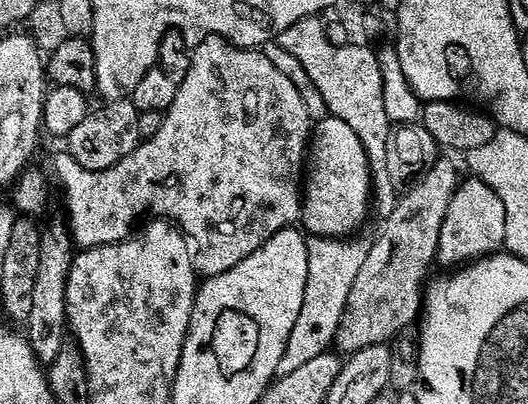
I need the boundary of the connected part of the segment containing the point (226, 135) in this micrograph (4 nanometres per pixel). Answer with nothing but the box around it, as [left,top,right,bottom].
[56,38,314,280]

